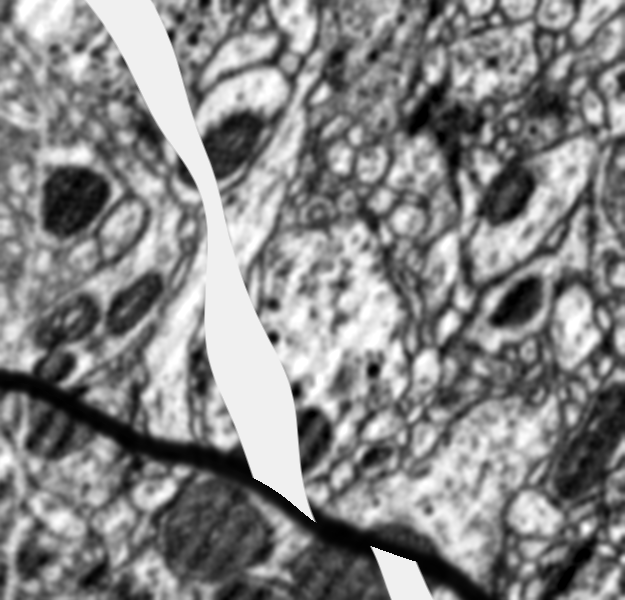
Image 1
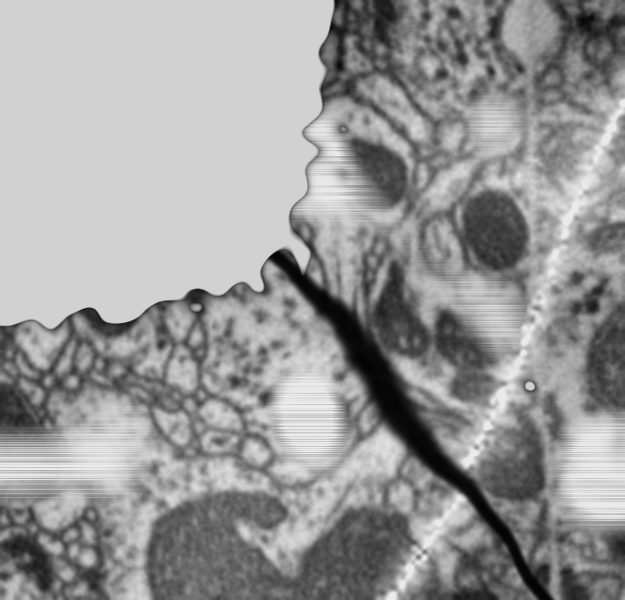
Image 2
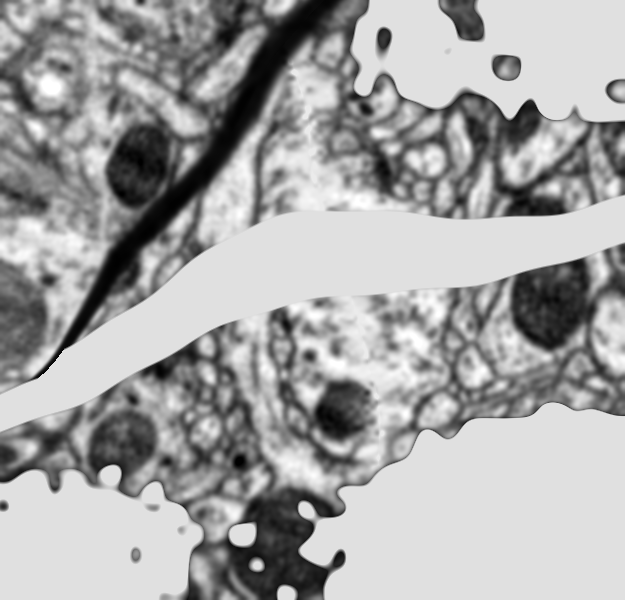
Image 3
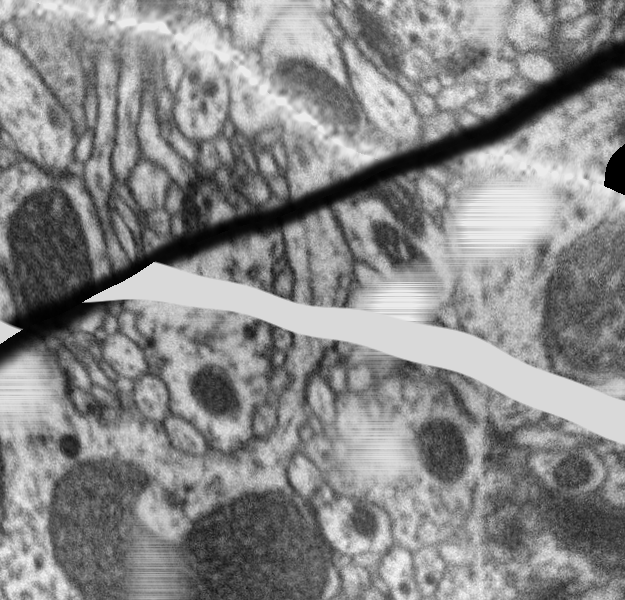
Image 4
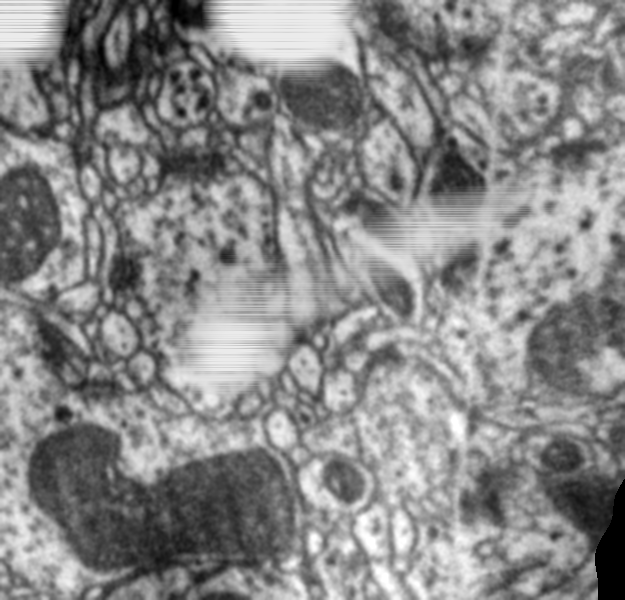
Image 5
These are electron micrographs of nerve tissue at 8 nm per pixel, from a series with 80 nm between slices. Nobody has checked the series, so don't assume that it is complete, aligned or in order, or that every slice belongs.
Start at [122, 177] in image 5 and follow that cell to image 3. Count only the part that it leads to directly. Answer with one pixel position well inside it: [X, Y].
[426, 160]

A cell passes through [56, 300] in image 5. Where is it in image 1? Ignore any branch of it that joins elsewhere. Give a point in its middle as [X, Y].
[425, 369]

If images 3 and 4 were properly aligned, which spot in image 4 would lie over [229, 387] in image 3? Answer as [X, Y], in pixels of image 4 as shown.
[331, 377]

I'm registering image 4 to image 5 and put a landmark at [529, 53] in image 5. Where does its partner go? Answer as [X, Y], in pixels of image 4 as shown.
[521, 57]

